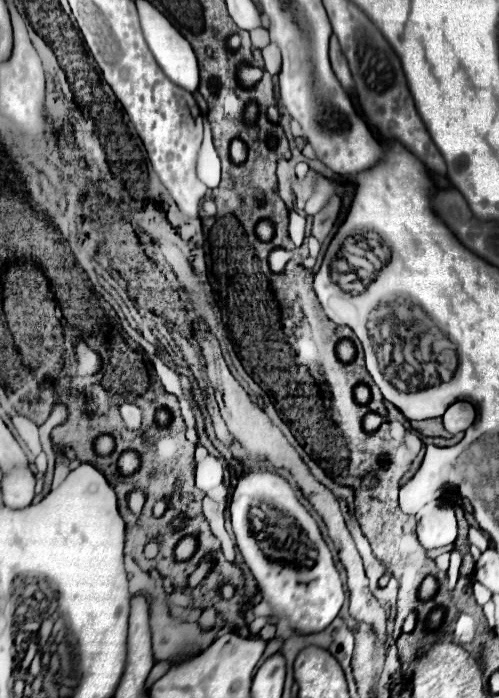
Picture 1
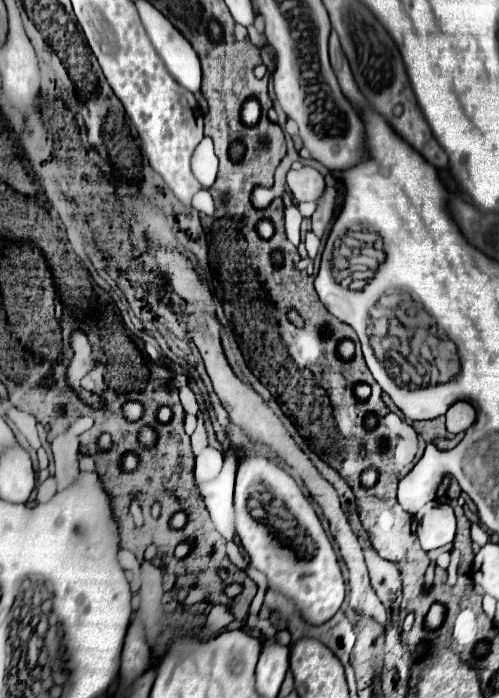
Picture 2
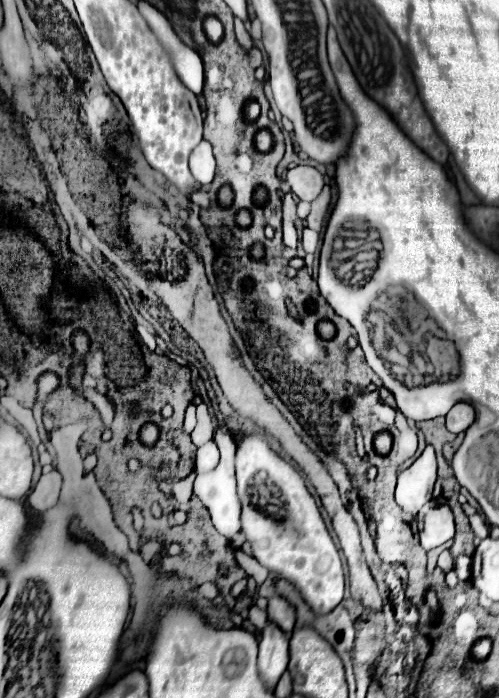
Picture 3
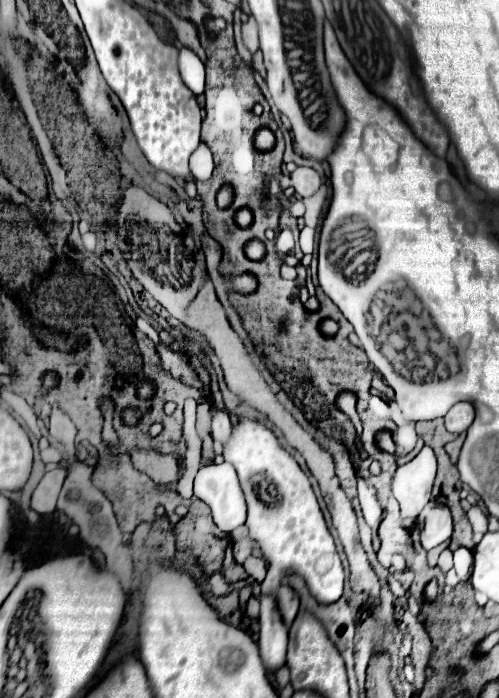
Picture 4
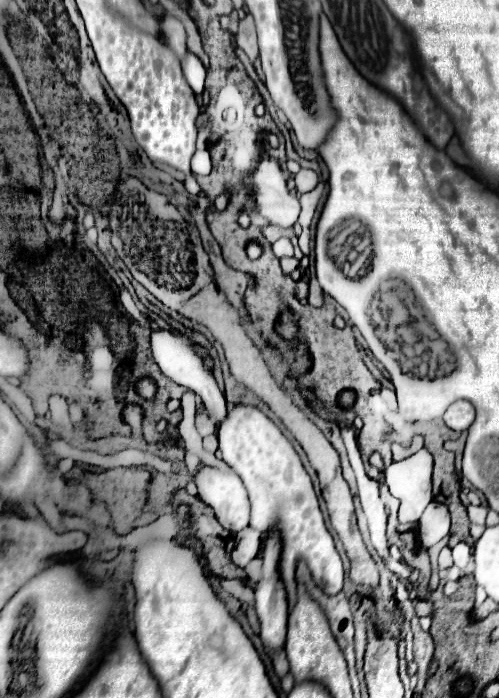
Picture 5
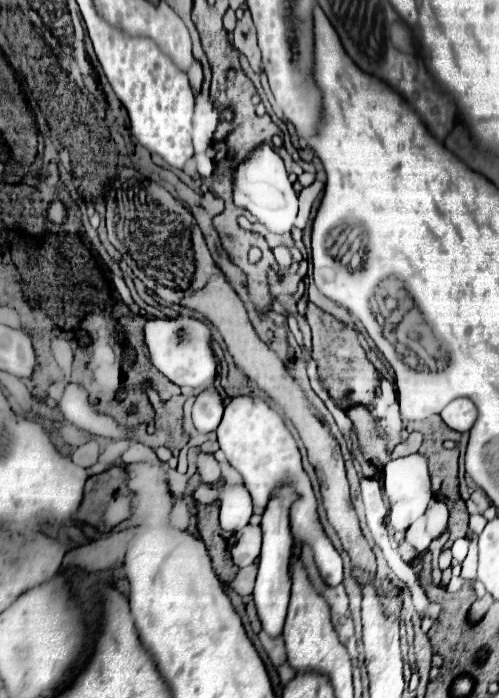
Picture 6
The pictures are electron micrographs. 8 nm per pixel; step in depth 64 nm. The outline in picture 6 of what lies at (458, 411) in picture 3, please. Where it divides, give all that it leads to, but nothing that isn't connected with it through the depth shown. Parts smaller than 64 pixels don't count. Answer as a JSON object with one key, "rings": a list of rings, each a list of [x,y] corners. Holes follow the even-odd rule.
{"rings":[[[458,398],[452,400],[444,410],[442,410],[442,420],[458,432],[466,432],[472,428],[472,424],[476,422],[476,406],[472,404],[472,400],[468,398]]]}

